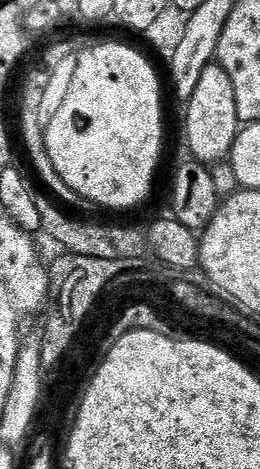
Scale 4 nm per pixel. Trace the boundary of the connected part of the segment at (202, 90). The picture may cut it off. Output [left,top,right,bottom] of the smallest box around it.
[184,61,242,165]

